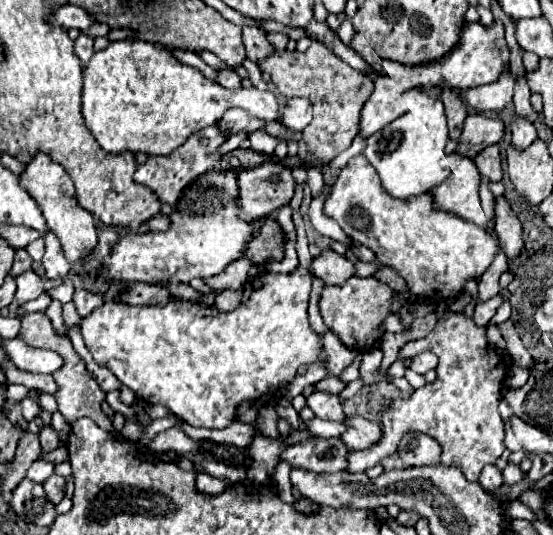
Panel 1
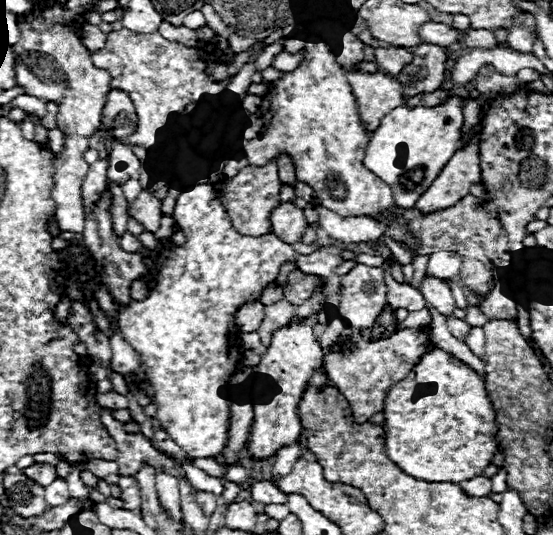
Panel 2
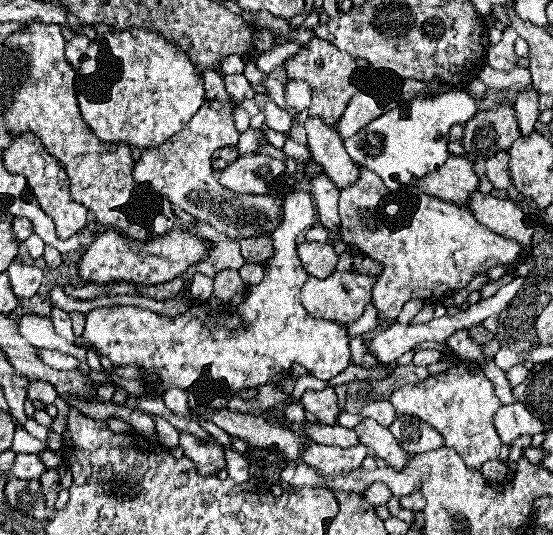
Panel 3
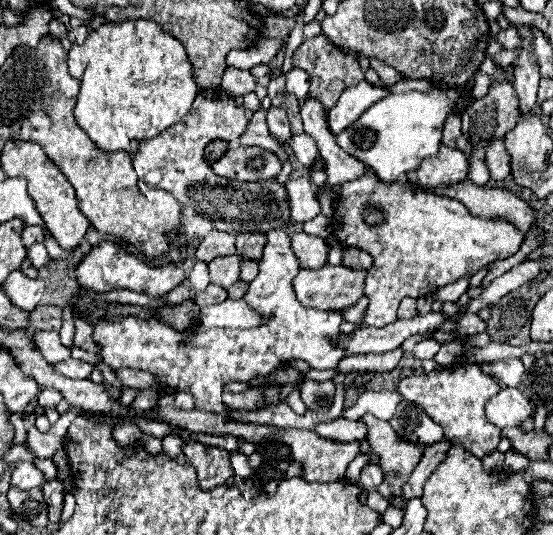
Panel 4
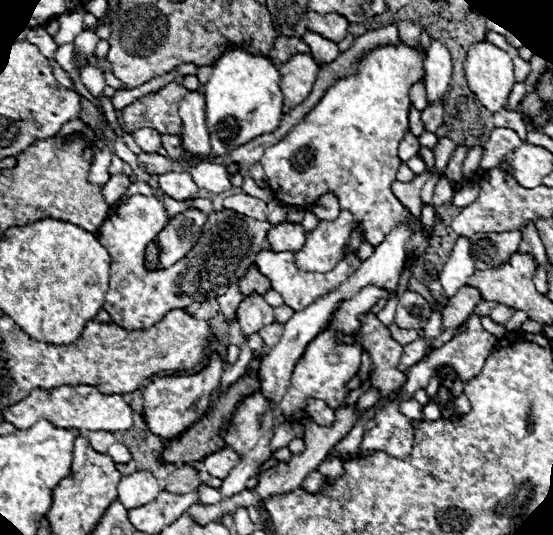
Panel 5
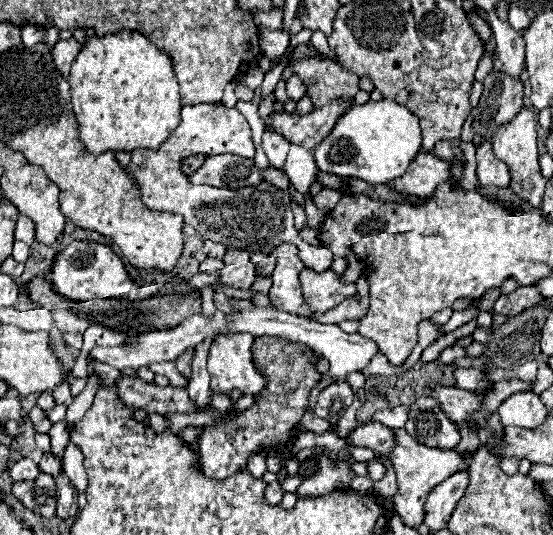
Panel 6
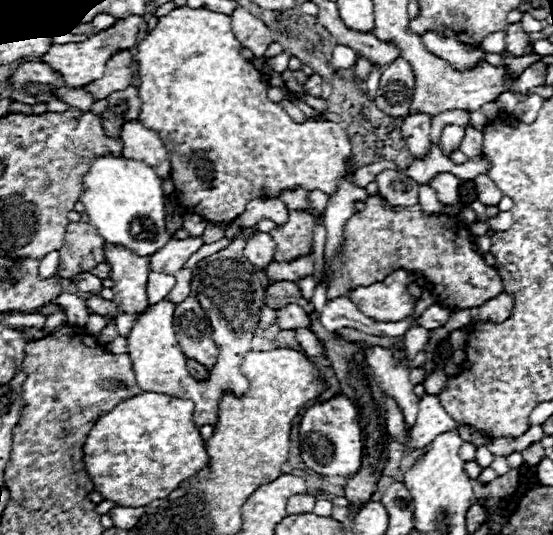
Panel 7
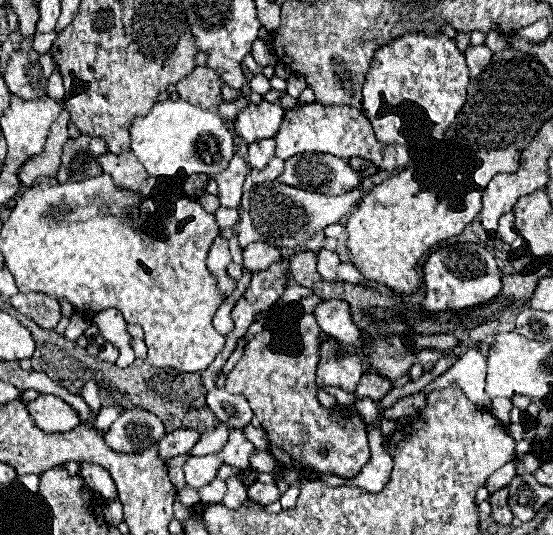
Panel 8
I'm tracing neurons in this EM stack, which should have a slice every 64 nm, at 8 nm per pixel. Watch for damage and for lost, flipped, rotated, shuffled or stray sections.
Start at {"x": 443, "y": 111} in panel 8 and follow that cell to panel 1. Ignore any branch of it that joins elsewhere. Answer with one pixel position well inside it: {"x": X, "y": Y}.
{"x": 137, "y": 97}

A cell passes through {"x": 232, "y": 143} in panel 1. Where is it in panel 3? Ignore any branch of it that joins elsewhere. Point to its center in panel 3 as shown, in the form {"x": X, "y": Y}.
{"x": 242, "y": 118}

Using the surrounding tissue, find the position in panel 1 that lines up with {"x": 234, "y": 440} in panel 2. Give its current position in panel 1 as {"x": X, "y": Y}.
{"x": 105, "y": 301}

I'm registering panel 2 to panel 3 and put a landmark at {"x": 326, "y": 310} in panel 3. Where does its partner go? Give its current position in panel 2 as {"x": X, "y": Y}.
{"x": 238, "y": 214}

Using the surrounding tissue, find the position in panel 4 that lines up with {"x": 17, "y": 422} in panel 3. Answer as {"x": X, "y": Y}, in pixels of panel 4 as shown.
{"x": 20, "y": 430}

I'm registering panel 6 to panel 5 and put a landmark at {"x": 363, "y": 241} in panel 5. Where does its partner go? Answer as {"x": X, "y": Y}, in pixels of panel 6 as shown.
{"x": 362, "y": 320}

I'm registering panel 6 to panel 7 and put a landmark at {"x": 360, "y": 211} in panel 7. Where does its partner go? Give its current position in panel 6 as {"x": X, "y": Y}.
{"x": 321, "y": 361}

